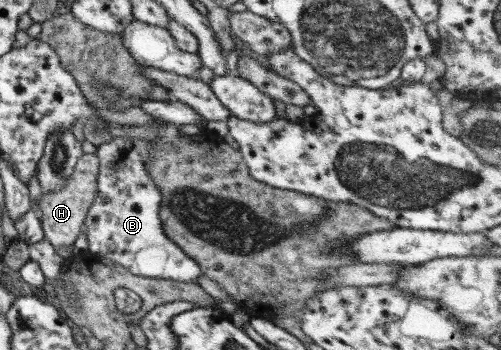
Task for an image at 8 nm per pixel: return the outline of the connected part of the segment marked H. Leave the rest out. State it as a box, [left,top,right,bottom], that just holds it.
[40,154,99,247]

